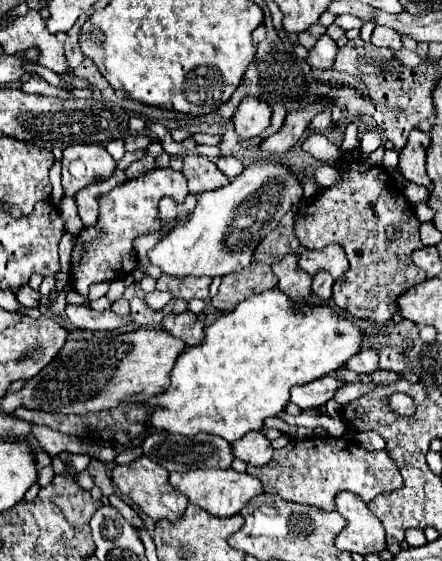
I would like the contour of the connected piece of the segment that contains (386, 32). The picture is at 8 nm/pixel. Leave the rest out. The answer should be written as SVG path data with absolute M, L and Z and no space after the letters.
M382 25L374 29L372 43L378 45L378 47L390 47L394 51L402 49L402 37L400 37L400 33L396 33L396 31L388 29L388 27L382 27Z

